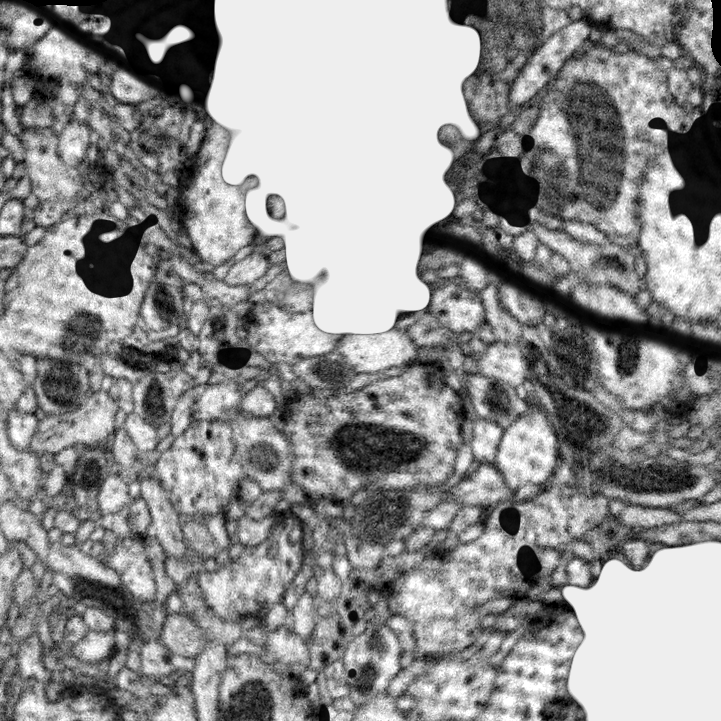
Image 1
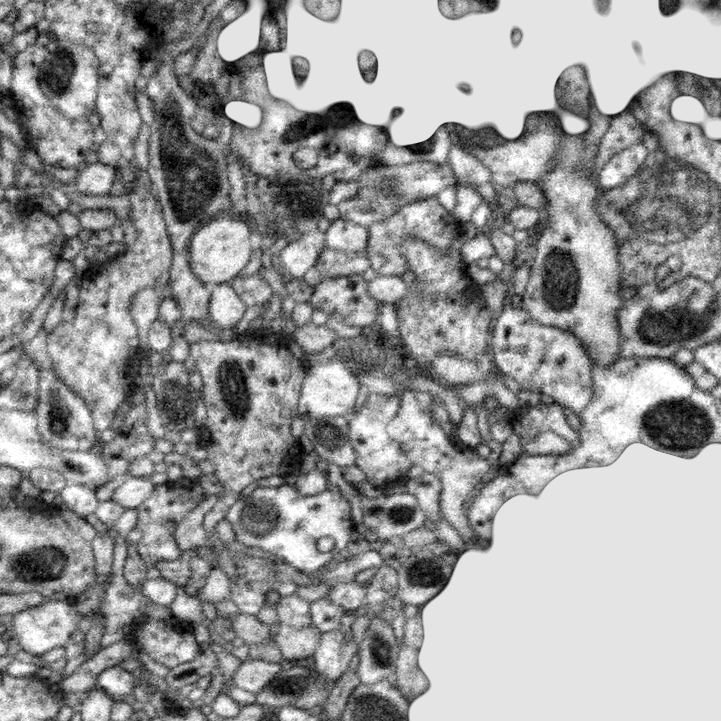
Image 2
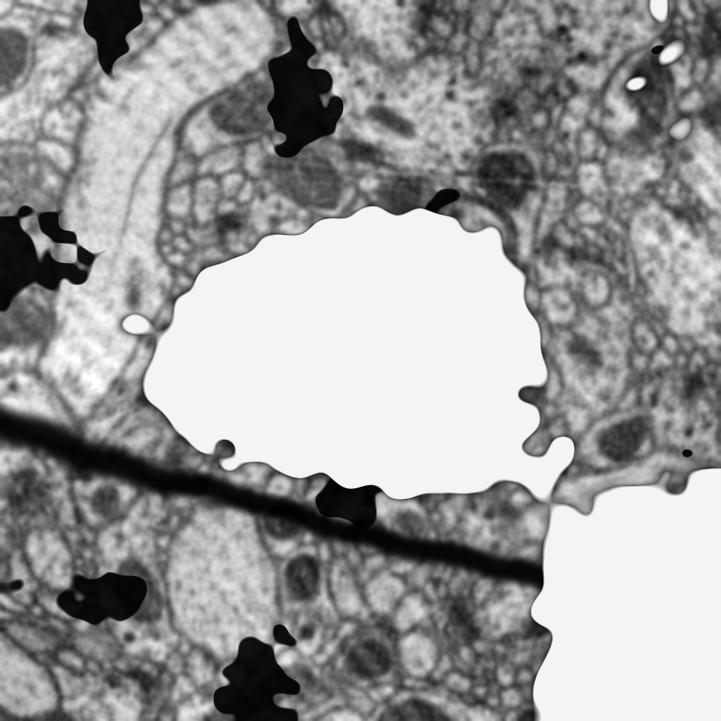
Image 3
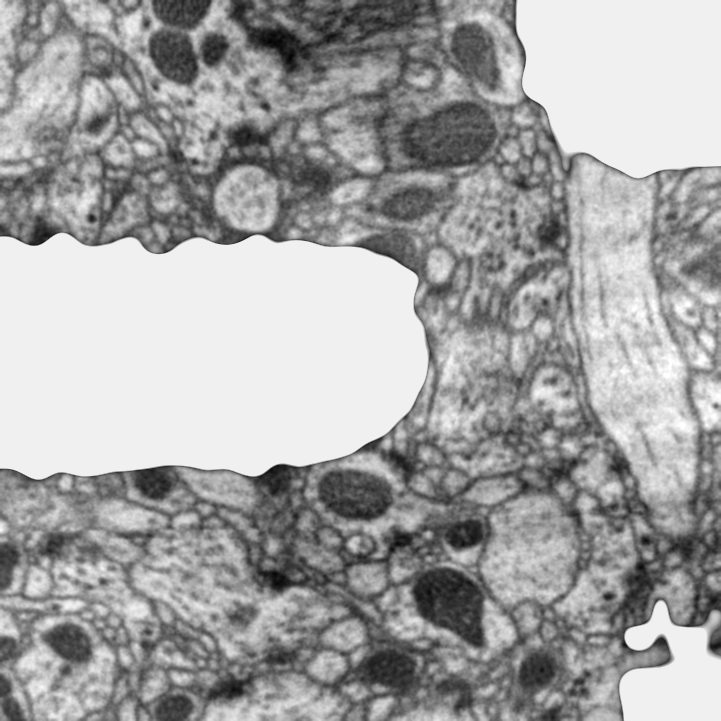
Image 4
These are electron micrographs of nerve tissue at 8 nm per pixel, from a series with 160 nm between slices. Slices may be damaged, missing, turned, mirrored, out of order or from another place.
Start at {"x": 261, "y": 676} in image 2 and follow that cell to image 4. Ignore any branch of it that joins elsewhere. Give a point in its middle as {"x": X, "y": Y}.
{"x": 328, "y": 667}

